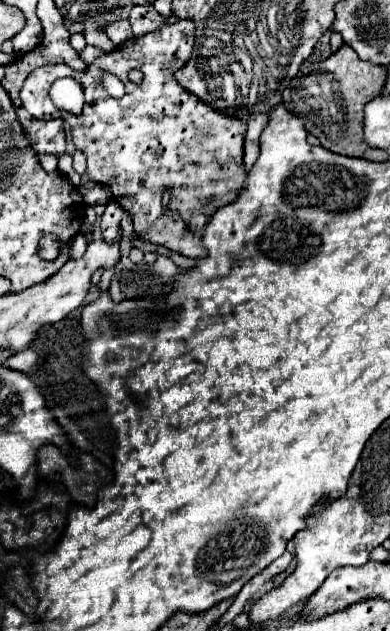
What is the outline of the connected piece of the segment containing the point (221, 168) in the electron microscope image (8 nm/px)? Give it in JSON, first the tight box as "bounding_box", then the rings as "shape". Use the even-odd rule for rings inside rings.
{"bounding_box":[21,20,247,232],"shape":[[[177,20],[175,24],[161,24],[153,32],[147,32],[145,36],[131,38],[123,44],[119,44],[113,52],[103,54],[97,58],[91,66],[87,66],[85,72],[77,72],[69,66],[63,64],[53,64],[53,66],[41,66],[29,74],[21,88],[21,102],[23,106],[31,112],[31,116],[41,118],[45,114],[55,114],[55,106],[47,94],[51,84],[57,78],[71,76],[75,78],[85,92],[85,106],[81,112],[83,126],[73,128],[73,140],[79,150],[87,156],[87,172],[91,180],[99,180],[99,184],[109,184],[113,192],[113,200],[131,214],[133,226],[137,232],[143,232],[147,226],[151,226],[161,214],[161,198],[163,192],[171,192],[171,202],[169,210],[175,210],[183,214],[183,218],[197,228],[203,228],[207,218],[213,214],[213,210],[207,210],[211,198],[219,198],[219,206],[231,204],[239,192],[243,190],[247,172],[243,166],[243,140],[245,140],[245,128],[247,124],[239,118],[219,114],[217,110],[209,108],[207,104],[199,102],[197,96],[189,94],[173,76],[173,70],[183,68],[193,52],[195,44],[195,24],[191,20]],[[131,68],[139,68],[143,72],[143,82],[131,84],[127,80],[127,74]],[[109,72],[117,76],[125,84],[125,96],[123,98],[111,98],[101,82],[101,76]]]}

